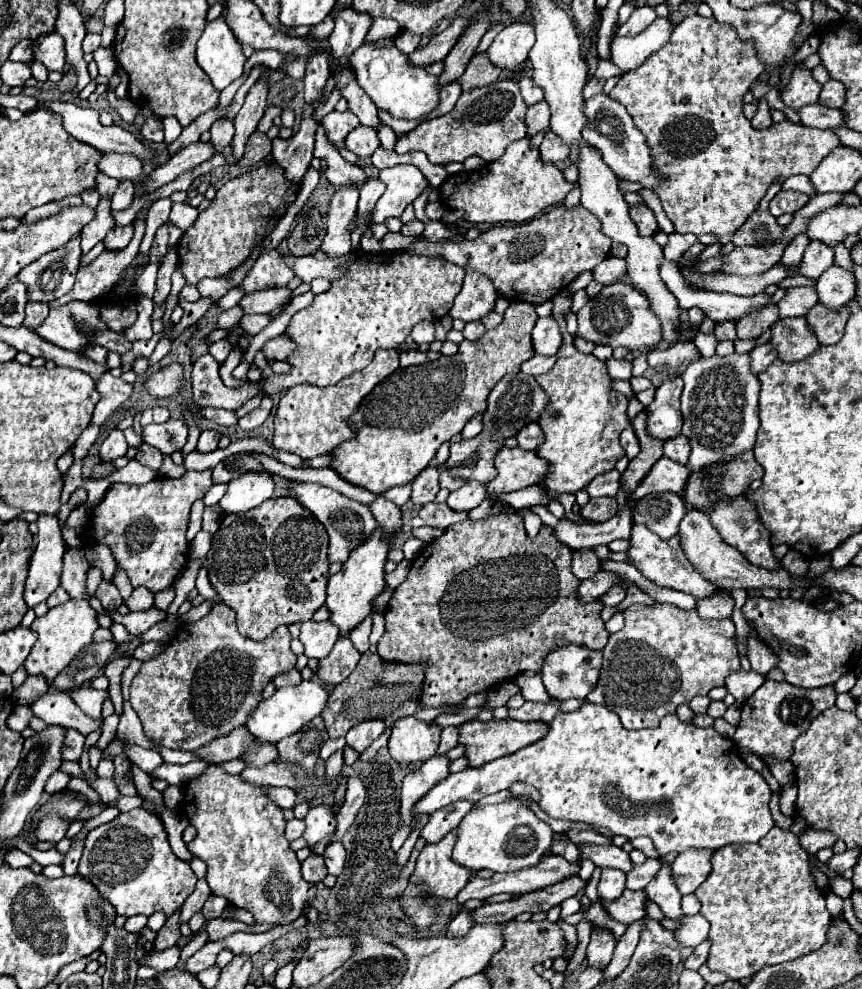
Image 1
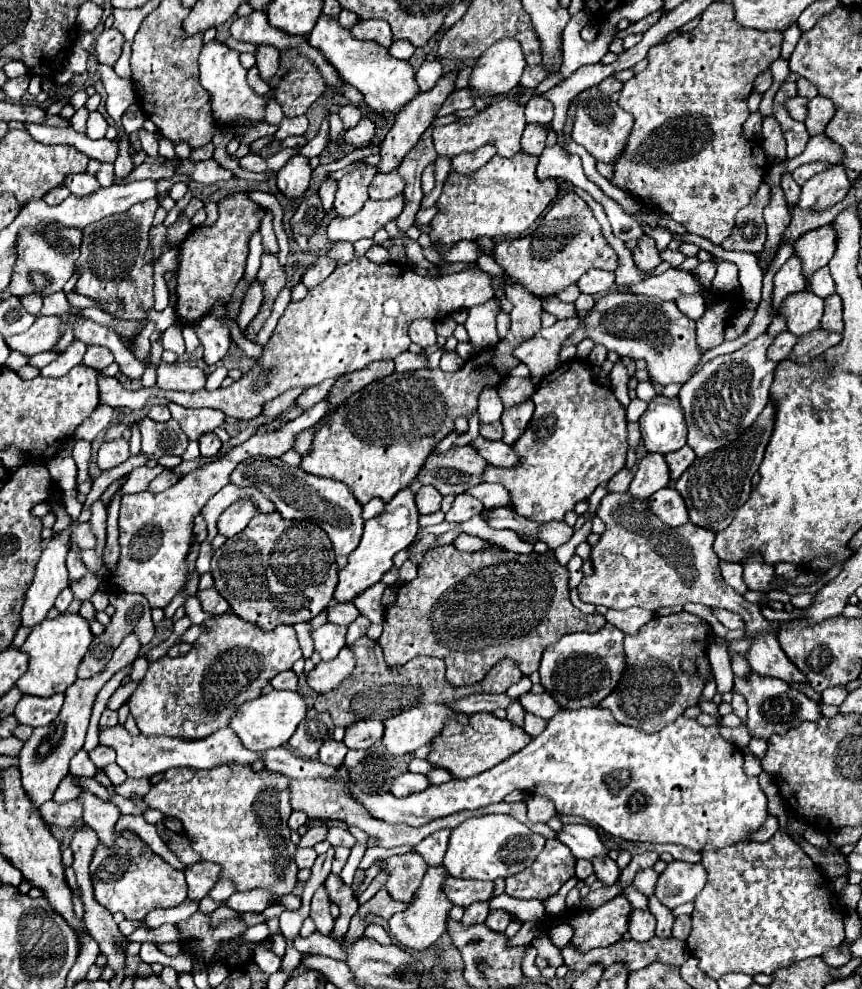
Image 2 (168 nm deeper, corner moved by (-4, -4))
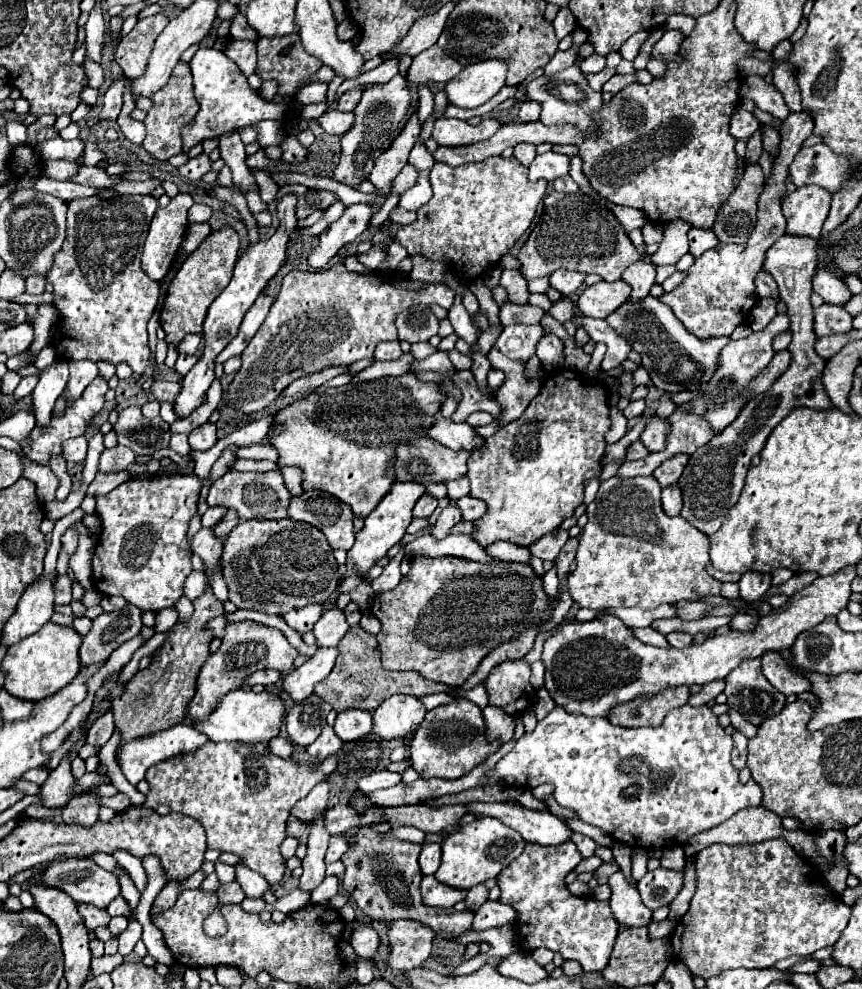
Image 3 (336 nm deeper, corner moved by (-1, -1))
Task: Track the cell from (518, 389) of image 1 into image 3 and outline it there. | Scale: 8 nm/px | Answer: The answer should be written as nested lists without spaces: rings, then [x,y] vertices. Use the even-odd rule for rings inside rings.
[[[417,438],[417,442],[407,442],[397,446],[395,464],[393,464],[393,476],[397,482],[419,482],[419,484],[431,484],[431,482],[449,482],[455,478],[461,478],[467,474],[467,458],[471,452],[461,450],[449,450],[441,446],[439,442],[433,442],[431,438]]]

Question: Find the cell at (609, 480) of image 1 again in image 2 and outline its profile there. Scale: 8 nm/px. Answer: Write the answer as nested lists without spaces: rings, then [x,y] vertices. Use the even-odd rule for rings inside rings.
[[[622,469],[620,473],[616,473],[616,475],[608,481],[608,485],[606,485],[608,493],[626,493],[628,487],[630,487],[630,483],[632,483],[632,477],[634,477],[632,471]]]

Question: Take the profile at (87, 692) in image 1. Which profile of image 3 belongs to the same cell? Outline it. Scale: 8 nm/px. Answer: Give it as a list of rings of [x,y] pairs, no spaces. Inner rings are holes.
[[[181,596],[181,598],[177,600],[175,610],[179,612],[179,620],[187,620],[187,618],[193,614],[193,604],[191,604],[191,600],[189,600],[187,596]]]

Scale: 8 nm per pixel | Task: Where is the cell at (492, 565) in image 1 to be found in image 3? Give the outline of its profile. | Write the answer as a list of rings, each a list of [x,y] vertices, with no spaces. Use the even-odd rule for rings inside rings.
[[[415,556],[411,558],[411,570],[409,574],[405,574],[401,578],[401,582],[389,590],[389,592],[381,592],[381,594],[375,594],[373,596],[373,602],[371,602],[371,614],[381,622],[381,632],[377,634],[377,642],[379,642],[379,650],[381,650],[381,662],[383,662],[383,668],[385,670],[413,670],[417,672],[421,678],[425,680],[433,680],[433,682],[441,682],[441,684],[447,684],[447,686],[461,686],[473,672],[475,668],[479,666],[479,662],[493,650],[497,648],[499,644],[507,642],[509,638],[513,638],[519,630],[527,630],[529,626],[537,624],[541,626],[543,622],[547,622],[551,618],[551,612],[549,612],[549,604],[551,600],[545,596],[543,592],[543,580],[533,572],[531,566],[527,564],[517,564],[517,562],[505,562],[505,564],[479,564],[479,562],[469,562],[469,560],[463,560],[463,558],[455,558],[455,556],[435,556],[435,558],[429,558],[429,556]]]

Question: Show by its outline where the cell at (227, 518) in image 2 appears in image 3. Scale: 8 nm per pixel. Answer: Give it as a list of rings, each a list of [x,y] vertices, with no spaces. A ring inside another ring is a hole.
[[[217,506],[217,508],[209,508],[209,510],[203,514],[201,524],[203,524],[205,528],[211,528],[211,526],[215,526],[215,524],[225,516],[225,512],[227,512],[227,508],[221,508],[221,506]]]

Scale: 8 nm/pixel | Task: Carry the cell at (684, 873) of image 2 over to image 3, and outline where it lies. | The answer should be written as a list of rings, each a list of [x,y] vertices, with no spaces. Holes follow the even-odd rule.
[[[657,868],[653,872],[647,872],[637,882],[641,902],[649,910],[655,910],[659,906],[667,906],[679,894],[681,886],[683,886],[683,874],[667,870],[667,868]]]

